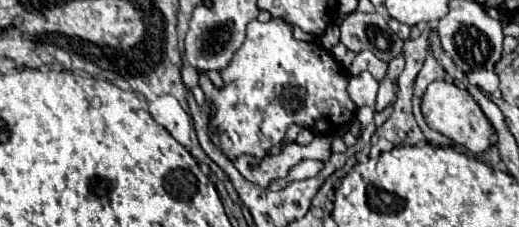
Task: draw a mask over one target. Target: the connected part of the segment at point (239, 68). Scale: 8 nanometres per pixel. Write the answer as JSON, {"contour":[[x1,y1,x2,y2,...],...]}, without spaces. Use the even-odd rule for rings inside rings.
{"contour":[[272,18,266,24,252,20,246,28,244,44,234,54,230,66,222,70,226,86,216,90,210,78,200,74,200,88,208,104,216,106,216,114,210,120,212,140,230,160,236,160,240,154,264,158,270,146,282,142,288,126,314,126,318,118,314,104,348,102,346,94,342,94,348,78,328,50,312,42,294,40,292,28,284,20]]}

